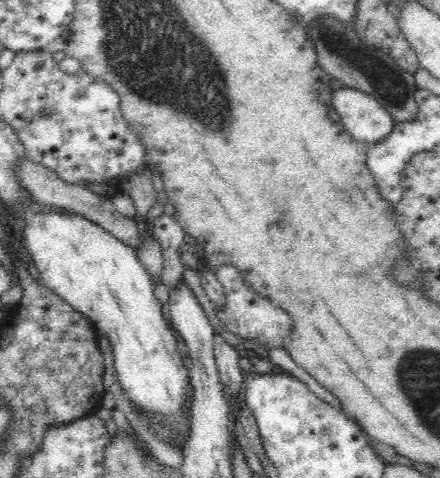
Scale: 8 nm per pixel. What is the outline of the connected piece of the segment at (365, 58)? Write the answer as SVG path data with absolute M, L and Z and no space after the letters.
M322 15L309 27L303 27L314 45L318 64L331 78L339 80L344 87L361 90L372 96L372 98L375 98L382 108L385 108L392 115L395 123L409 121L416 116L418 107L416 107L416 101L414 101L414 91L418 88L414 81L414 75L411 72L406 72L406 70L399 68L396 61L392 59L386 50L364 44L364 41L358 36L355 27L352 27L352 24L344 24L340 20L336 20L334 16Z

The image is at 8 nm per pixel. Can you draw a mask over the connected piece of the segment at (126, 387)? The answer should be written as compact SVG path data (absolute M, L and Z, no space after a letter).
M77 212L31 215L27 218L23 233L25 247L38 269L40 282L94 324L99 340L110 341L114 355L114 373L129 402L137 404L145 412L163 418L169 426L184 426L184 392L188 388L189 369L183 364L176 340L163 318L162 306L154 297L152 279L138 260L135 249Z

